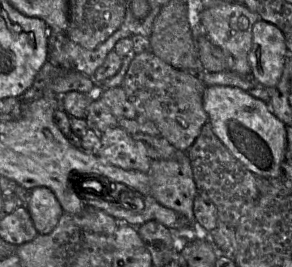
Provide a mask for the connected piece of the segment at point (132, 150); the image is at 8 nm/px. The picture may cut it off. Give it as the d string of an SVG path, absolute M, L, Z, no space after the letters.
M116 126L101 133L100 139L99 158L124 170L149 173L152 160L127 131Z

